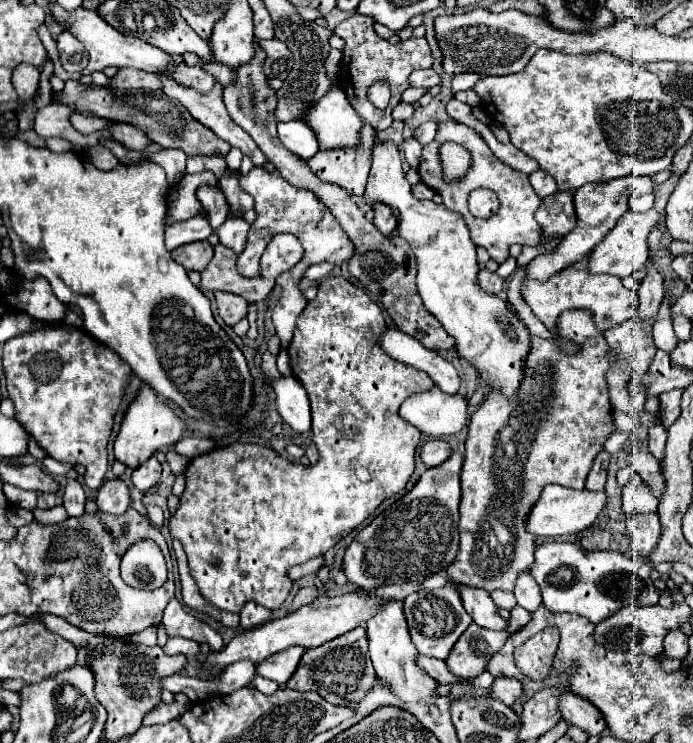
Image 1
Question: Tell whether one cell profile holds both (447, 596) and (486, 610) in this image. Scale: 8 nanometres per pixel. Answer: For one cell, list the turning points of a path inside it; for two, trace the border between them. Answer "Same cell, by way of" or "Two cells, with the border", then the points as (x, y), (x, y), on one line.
Two cells, with the border (455, 585), (456, 589), (458, 590), (458, 593), (460, 593), (460, 597), (462, 598), (464, 609), (466, 609), (468, 615), (473, 619), (473, 622)

